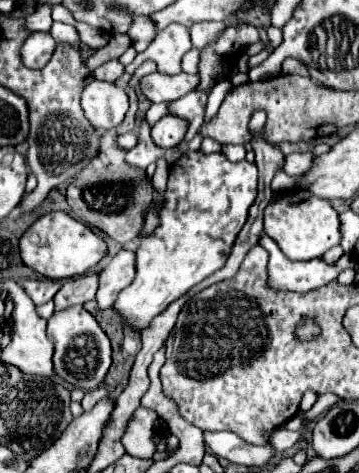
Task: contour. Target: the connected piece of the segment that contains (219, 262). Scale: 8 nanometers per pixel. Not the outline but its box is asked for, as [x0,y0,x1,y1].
[115,150,257,330]

